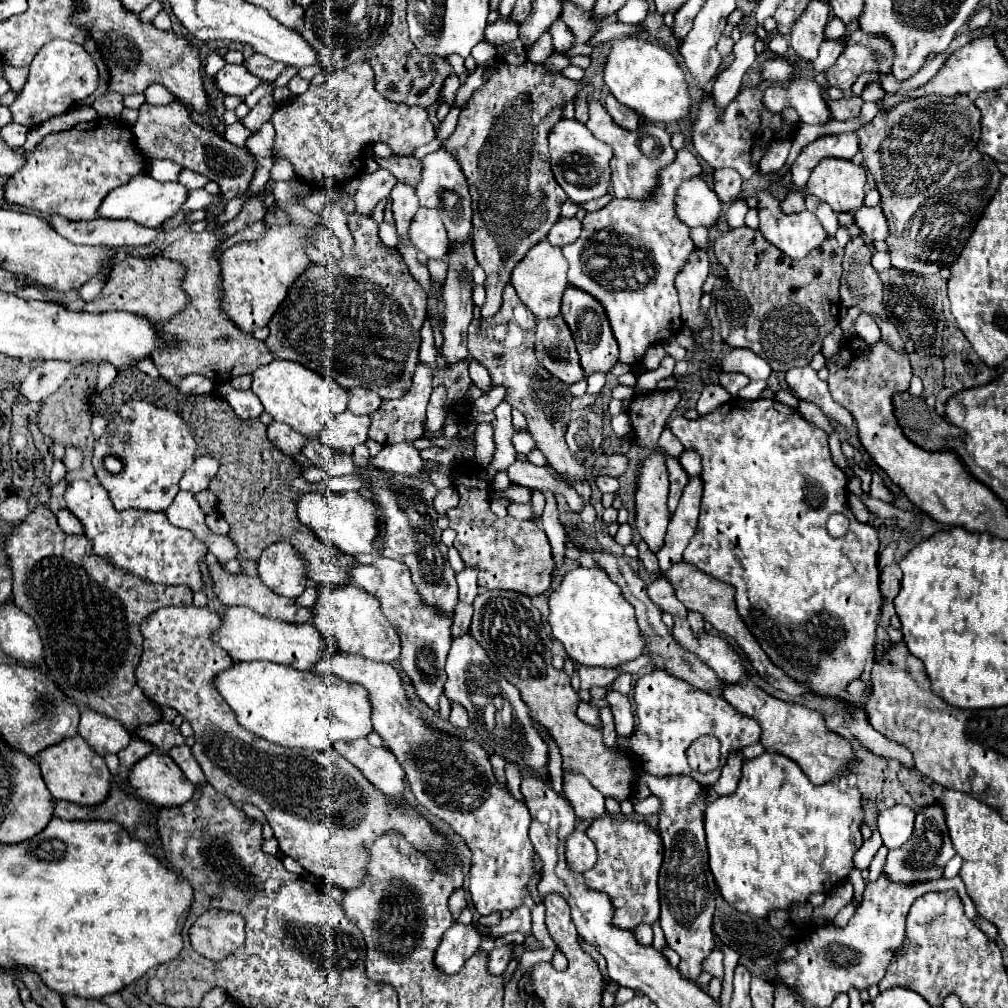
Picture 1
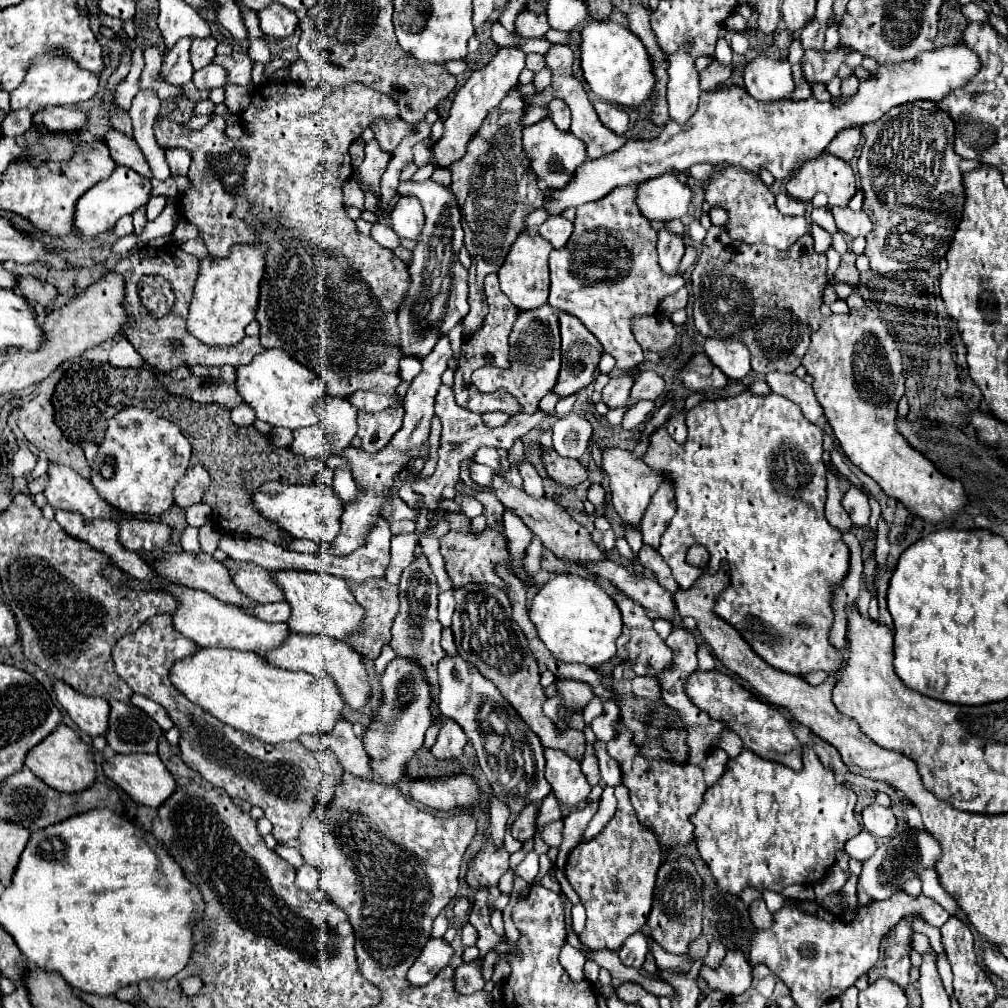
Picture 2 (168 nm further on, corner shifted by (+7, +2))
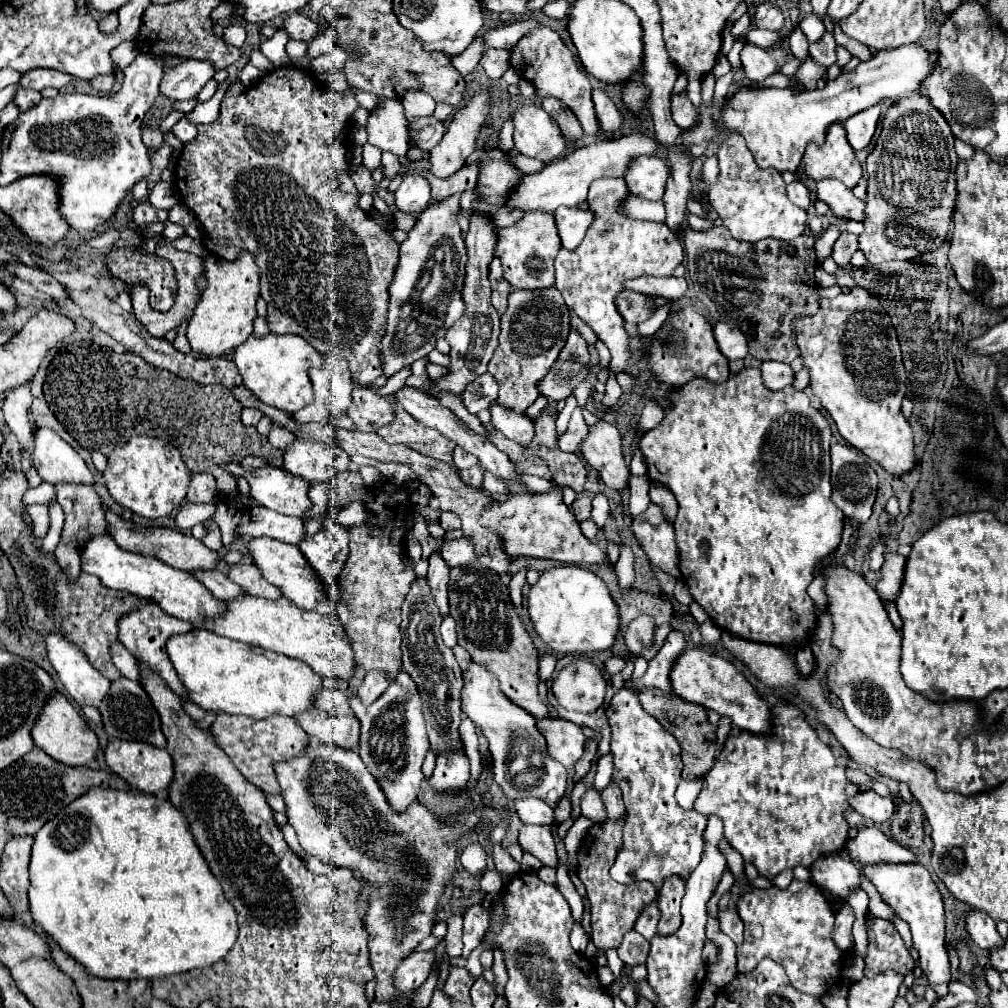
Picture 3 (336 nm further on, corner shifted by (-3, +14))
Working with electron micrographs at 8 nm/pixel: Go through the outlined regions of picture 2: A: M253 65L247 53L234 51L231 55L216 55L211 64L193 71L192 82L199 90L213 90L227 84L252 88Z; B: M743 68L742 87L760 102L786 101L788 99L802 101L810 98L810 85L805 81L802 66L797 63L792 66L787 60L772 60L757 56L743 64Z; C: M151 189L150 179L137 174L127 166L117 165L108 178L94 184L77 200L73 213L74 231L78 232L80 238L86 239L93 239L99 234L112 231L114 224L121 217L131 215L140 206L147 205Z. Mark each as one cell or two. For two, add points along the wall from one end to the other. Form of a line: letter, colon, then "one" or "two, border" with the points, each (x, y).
A: two, border (211, 63), (217, 63), (226, 72), (225, 81), (227, 83)
B: two, border (792, 66), (791, 74), (794, 89), (788, 95), (789, 98)
C: one

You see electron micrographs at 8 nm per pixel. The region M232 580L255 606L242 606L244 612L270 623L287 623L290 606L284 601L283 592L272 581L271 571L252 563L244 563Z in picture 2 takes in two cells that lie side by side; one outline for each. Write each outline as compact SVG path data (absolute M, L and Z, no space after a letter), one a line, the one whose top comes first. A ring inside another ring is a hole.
M244 563L232 580L241 591L256 605L284 602L284 595L272 581L271 571L252 563Z
M285 601L265 605L242 606L242 610L250 616L270 623L287 623L290 615L290 606Z

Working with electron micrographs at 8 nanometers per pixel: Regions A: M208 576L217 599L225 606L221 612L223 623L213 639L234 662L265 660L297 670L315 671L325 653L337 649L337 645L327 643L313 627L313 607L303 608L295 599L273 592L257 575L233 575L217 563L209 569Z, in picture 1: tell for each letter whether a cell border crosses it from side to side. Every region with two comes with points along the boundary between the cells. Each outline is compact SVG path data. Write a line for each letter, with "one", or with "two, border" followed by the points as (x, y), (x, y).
A: two, border (225, 607), (229, 605), (243, 605), (268, 617), (294, 623), (310, 623)

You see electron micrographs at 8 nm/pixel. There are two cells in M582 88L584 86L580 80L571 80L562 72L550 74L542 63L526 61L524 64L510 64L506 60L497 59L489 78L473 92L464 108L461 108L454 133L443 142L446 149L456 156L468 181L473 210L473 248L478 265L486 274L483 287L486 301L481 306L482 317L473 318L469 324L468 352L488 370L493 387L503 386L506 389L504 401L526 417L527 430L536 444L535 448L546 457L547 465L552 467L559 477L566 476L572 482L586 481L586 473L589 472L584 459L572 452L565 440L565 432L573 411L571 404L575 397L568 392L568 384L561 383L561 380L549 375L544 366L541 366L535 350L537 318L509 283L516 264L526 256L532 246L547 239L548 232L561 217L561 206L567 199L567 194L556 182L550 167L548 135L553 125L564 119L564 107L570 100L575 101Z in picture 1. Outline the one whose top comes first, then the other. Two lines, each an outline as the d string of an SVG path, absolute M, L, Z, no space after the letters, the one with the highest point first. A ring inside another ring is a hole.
M497 59L489 78L461 108L454 133L443 142L446 149L456 156L468 181L473 210L473 248L478 265L486 274L482 317L492 317L500 311L504 288L509 286L514 267L532 246L547 239L548 232L561 217L561 206L567 194L556 182L550 167L548 135L553 125L564 119L564 107L570 100L575 101L582 88L580 80L571 80L562 72L550 74L542 63L510 64Z
M512 285L506 286L500 311L492 317L473 318L469 324L468 352L488 370L493 387L503 386L506 389L504 401L526 417L527 430L536 444L535 448L546 457L547 465L559 477L584 482L589 472L588 466L582 457L572 452L565 440L575 397L568 392L569 385L549 375L537 359L536 328L537 318L532 311L520 300Z

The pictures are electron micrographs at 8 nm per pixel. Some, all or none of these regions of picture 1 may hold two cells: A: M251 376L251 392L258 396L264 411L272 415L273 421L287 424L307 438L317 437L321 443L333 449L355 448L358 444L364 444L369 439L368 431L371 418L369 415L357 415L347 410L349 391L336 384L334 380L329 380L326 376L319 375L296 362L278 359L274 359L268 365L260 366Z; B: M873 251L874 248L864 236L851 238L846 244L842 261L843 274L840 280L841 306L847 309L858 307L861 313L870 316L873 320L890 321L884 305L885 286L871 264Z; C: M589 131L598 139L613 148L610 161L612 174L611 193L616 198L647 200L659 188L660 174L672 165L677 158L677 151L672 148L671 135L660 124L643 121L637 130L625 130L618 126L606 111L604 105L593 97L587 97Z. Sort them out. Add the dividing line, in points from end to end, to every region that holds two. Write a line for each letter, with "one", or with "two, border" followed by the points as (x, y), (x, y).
A: two, border (346, 410), (342, 411), (330, 422), (317, 437)
B: one
C: one

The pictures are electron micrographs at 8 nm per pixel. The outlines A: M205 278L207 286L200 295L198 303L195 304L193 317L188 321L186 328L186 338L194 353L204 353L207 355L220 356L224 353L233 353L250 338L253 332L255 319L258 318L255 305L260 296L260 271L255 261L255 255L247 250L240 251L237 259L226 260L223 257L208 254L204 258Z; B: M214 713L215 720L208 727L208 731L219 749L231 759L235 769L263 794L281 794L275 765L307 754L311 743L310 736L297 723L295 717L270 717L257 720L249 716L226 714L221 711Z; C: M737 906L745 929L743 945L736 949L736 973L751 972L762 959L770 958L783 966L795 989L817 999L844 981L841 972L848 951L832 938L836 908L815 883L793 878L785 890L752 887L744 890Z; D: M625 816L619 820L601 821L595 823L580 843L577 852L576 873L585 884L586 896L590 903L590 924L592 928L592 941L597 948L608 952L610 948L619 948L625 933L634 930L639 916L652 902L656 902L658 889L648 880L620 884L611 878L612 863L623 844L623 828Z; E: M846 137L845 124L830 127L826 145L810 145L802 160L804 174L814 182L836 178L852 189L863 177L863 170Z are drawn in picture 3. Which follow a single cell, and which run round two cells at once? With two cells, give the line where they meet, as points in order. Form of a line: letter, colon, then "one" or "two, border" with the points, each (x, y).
A: one
B: one
C: one
D: one
E: one

